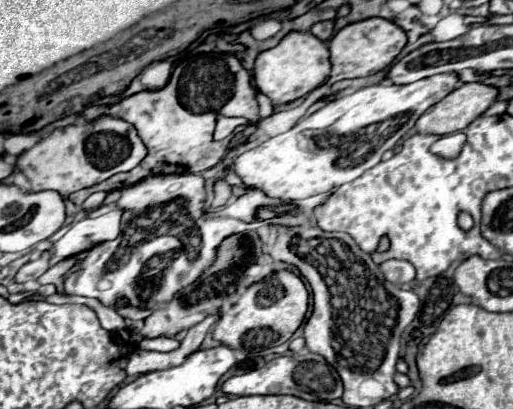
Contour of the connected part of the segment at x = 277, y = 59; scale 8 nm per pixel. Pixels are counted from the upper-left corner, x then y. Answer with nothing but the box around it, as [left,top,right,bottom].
[254,32,330,102]

